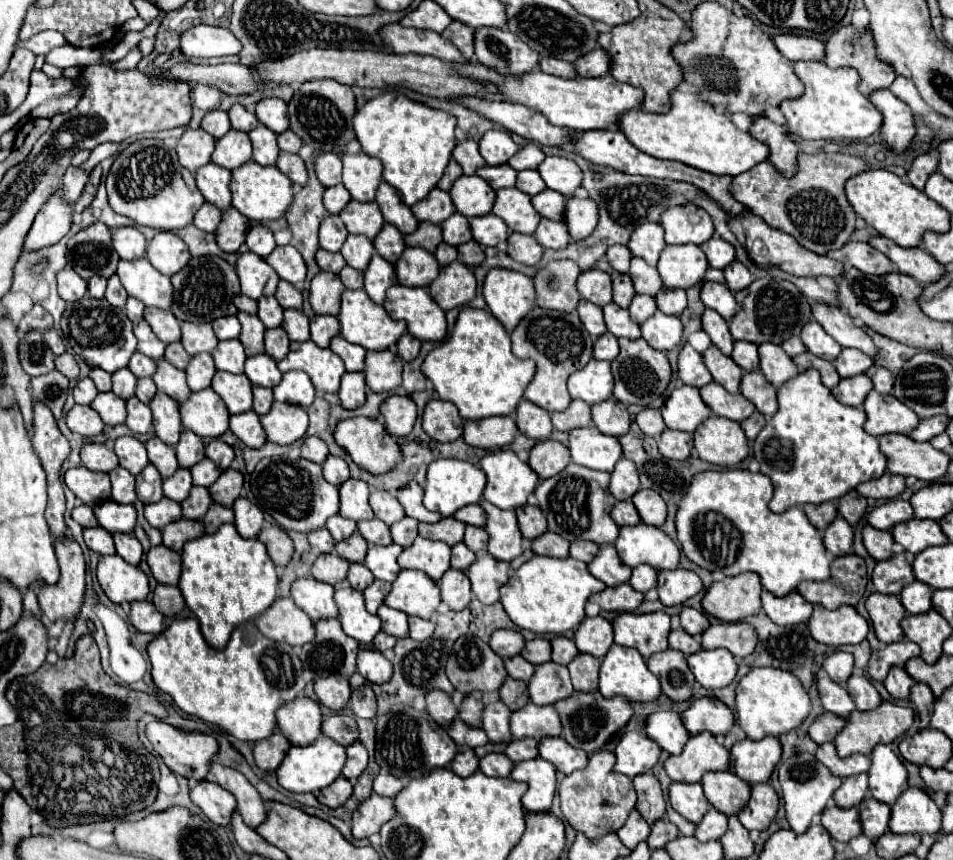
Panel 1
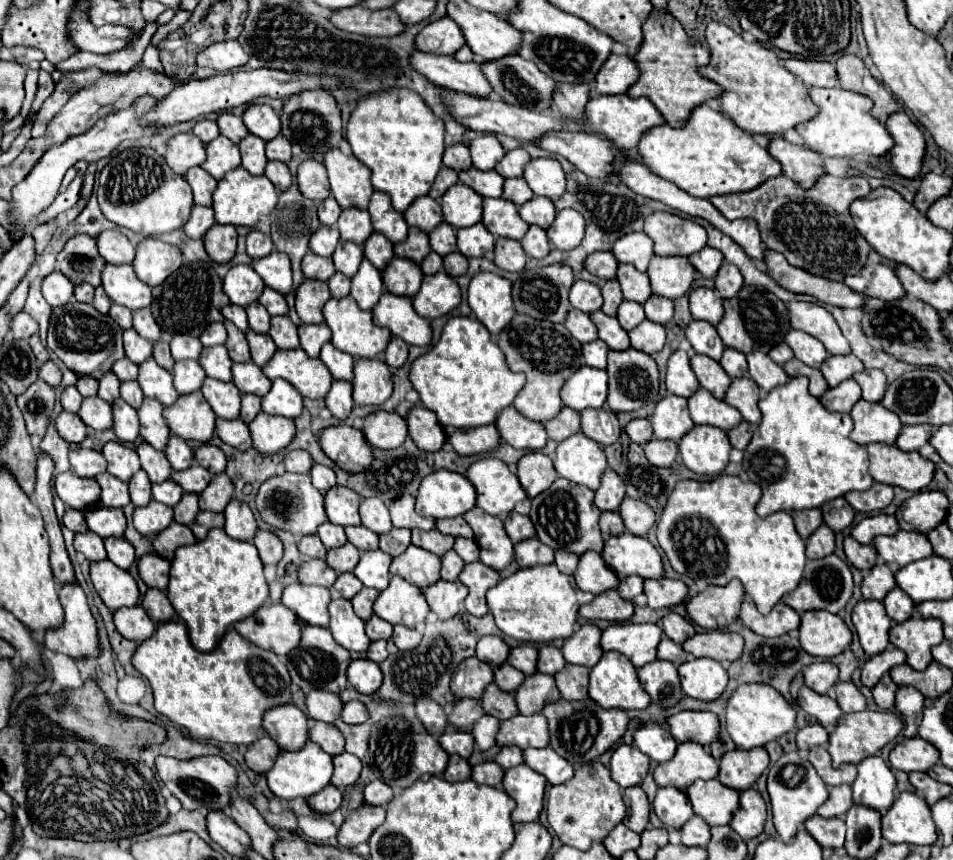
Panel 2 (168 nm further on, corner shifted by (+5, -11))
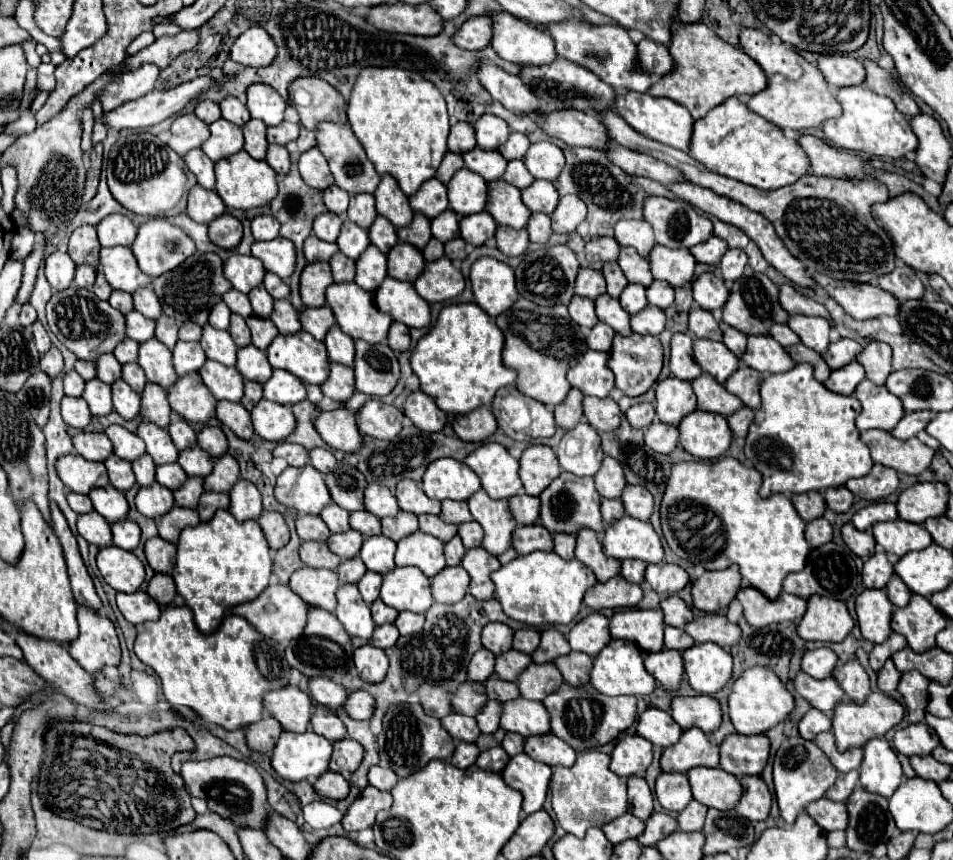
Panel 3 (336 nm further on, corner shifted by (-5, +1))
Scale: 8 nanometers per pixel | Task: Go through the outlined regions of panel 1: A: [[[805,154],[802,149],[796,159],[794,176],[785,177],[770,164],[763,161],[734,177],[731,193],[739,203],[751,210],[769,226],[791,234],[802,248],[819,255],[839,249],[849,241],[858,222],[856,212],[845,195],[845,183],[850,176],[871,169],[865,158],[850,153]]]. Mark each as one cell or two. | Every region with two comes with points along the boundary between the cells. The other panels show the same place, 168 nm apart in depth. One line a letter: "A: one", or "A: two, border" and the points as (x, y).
A: one

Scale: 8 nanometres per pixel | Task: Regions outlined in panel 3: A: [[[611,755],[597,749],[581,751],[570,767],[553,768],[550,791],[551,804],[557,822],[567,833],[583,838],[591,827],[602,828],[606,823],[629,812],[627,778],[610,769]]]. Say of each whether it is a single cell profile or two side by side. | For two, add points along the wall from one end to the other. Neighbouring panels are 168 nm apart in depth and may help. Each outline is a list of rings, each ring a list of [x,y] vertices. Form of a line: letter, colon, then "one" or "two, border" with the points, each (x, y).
A: one

